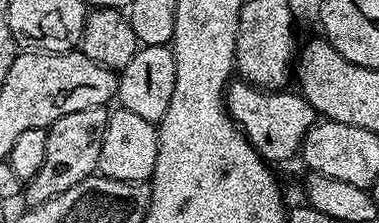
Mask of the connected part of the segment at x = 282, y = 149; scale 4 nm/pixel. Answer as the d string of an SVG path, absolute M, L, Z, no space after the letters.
M240 79L230 80L225 90L225 109L229 117L244 131L258 155L270 163L296 158L300 154L303 139L319 120L319 114L300 92L289 92L258 89L256 85Z

